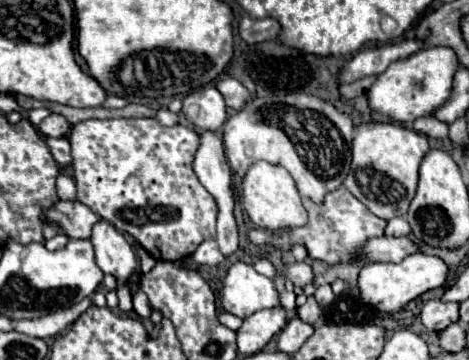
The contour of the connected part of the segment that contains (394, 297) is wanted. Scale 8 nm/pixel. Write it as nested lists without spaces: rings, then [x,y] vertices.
[[[411,254],[409,258],[401,260],[399,264],[389,264],[389,262],[371,262],[367,264],[361,274],[359,274],[359,288],[361,288],[361,298],[367,304],[373,304],[379,310],[385,312],[397,312],[405,308],[411,300],[417,296],[425,294],[427,290],[439,288],[447,282],[447,264],[439,256],[429,256],[429,254]]]

